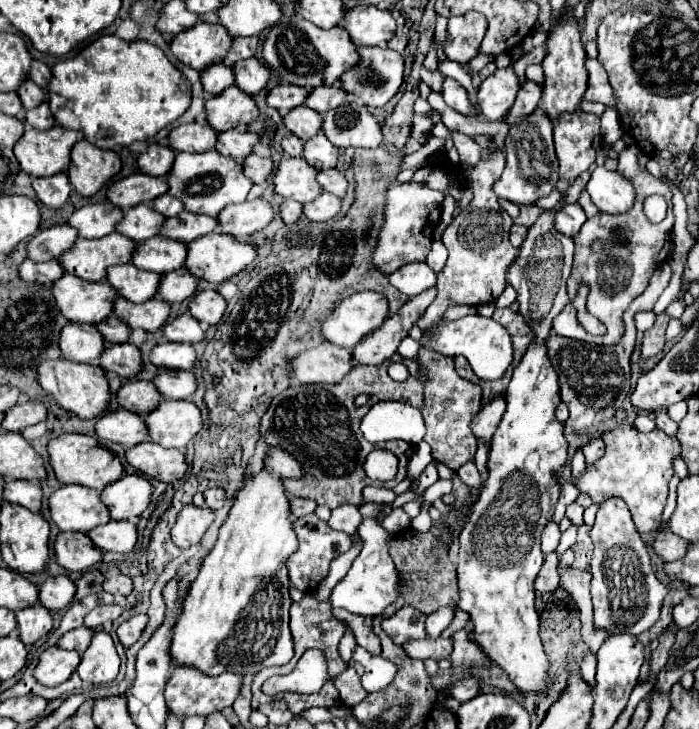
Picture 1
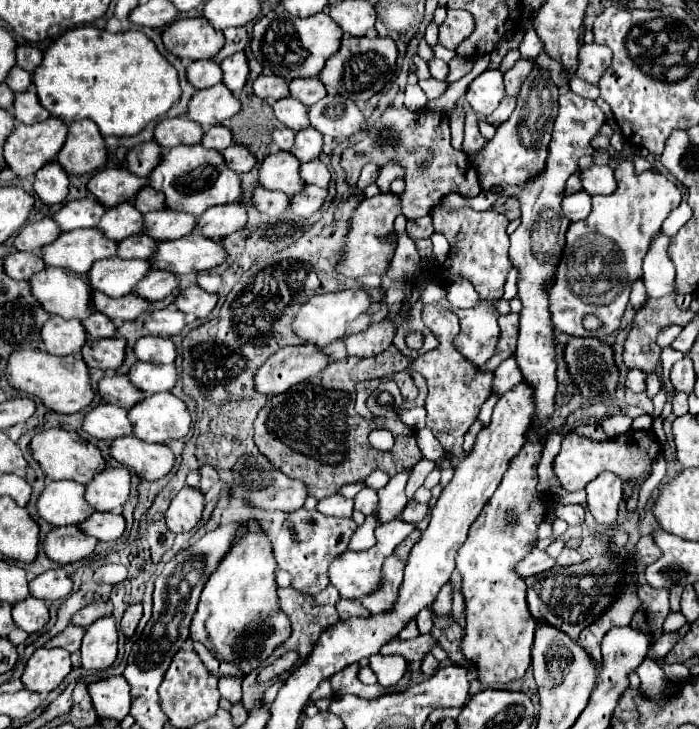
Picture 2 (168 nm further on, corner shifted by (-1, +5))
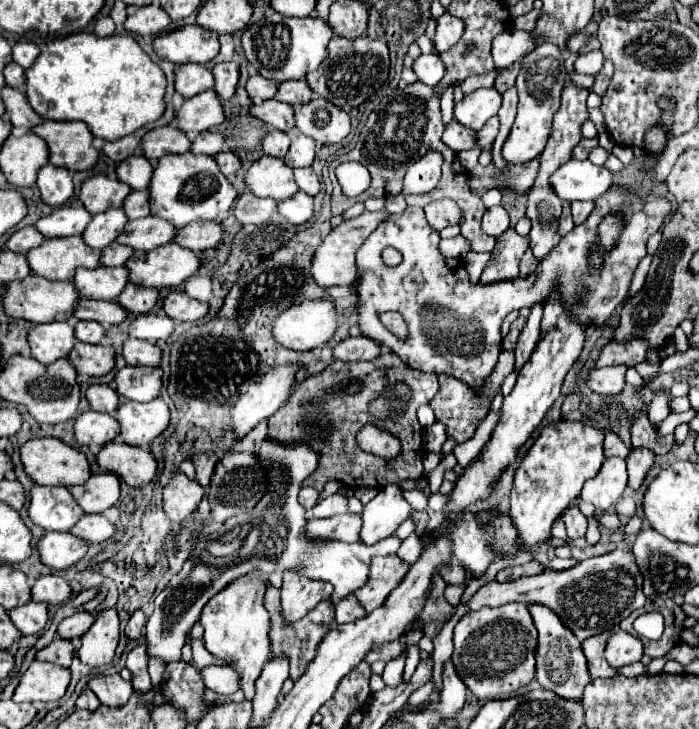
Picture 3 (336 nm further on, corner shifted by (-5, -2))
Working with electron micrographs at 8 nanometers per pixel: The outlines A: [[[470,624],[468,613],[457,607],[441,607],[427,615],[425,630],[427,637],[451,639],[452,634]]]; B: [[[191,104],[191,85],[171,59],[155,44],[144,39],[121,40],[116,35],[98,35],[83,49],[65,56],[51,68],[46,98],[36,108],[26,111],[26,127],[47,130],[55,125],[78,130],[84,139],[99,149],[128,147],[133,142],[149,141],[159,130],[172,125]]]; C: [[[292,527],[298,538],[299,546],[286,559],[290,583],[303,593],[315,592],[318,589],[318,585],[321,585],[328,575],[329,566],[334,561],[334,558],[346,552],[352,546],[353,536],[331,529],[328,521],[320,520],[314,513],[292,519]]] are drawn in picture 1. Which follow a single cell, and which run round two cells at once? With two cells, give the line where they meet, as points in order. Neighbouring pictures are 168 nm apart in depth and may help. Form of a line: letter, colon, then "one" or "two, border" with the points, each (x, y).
A: two, border (455, 607), (449, 624), (439, 634), (440, 636)
B: two, border (47, 97), (49, 110), (57, 124)
C: one

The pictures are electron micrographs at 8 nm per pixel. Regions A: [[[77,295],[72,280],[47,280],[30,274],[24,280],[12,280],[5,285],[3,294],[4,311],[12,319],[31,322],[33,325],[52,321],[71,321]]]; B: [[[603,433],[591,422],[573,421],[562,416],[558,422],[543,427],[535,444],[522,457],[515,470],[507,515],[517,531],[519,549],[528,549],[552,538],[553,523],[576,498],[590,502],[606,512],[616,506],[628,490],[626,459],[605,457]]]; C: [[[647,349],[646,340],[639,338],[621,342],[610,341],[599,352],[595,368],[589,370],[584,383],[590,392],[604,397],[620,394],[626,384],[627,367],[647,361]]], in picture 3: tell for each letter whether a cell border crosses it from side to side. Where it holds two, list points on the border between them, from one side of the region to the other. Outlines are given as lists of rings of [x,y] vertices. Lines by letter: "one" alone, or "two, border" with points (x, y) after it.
A: one
B: two, border (605, 457), (598, 471), (582, 485), (580, 495)
C: two, border (626, 367), (623, 364), (614, 364), (595, 368)

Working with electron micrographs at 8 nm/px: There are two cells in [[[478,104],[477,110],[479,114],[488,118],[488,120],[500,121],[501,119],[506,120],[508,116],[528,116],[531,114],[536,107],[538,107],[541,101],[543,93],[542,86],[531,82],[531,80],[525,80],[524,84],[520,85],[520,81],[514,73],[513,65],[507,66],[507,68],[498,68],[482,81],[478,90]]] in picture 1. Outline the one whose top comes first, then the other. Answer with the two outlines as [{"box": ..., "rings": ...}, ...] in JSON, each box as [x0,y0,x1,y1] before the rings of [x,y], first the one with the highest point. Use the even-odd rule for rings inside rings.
[{"box":[477,65,520,121],"rings":[[[513,65],[498,68],[482,81],[478,94],[477,110],[488,120],[500,121],[513,106],[520,91],[520,81],[514,73]]]},{"box":[503,80,543,120],"rings":[[[525,80],[524,84],[521,84],[513,106],[510,107],[503,120],[506,120],[508,116],[518,118],[518,116],[528,116],[528,114],[531,114],[538,107],[542,93],[543,89],[541,85],[531,82],[531,80]]]}]

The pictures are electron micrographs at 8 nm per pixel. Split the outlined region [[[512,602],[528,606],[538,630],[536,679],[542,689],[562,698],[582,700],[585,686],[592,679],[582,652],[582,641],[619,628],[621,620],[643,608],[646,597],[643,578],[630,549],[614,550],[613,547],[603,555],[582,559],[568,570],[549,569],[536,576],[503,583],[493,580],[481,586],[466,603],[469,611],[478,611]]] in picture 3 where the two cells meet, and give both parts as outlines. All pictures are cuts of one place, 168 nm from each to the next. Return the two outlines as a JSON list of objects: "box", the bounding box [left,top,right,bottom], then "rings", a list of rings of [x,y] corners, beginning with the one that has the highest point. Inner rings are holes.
[{"box":[466,547,646,641],"rings":[[[613,547],[603,555],[582,559],[568,570],[549,569],[536,576],[503,583],[493,580],[481,586],[466,603],[469,611],[478,611],[484,607],[496,608],[512,602],[523,603],[528,607],[533,603],[547,605],[547,608],[558,613],[575,637],[583,641],[601,632],[619,628],[621,620],[643,608],[646,597],[643,593],[643,578],[630,549],[625,547],[625,550],[614,550]]]},{"box":[528,603,591,700],"rings":[[[533,603],[528,607],[538,630],[538,646],[536,649],[536,679],[544,690],[555,692],[562,698],[582,700],[585,686],[591,682],[587,668],[587,660],[582,652],[582,641],[563,624],[558,616],[547,605]]]}]

